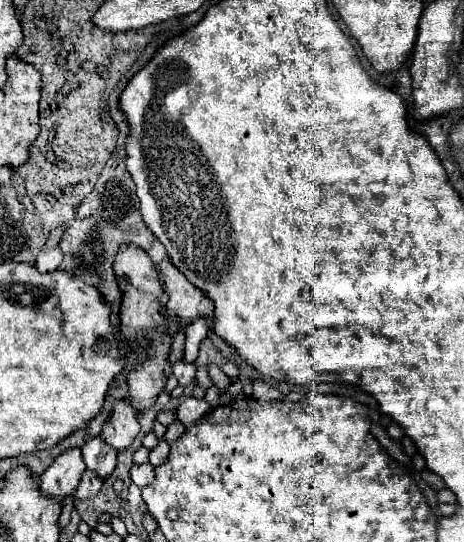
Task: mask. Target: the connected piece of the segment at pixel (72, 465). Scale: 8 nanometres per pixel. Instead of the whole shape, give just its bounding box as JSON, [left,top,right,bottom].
[41,447,85,499]

